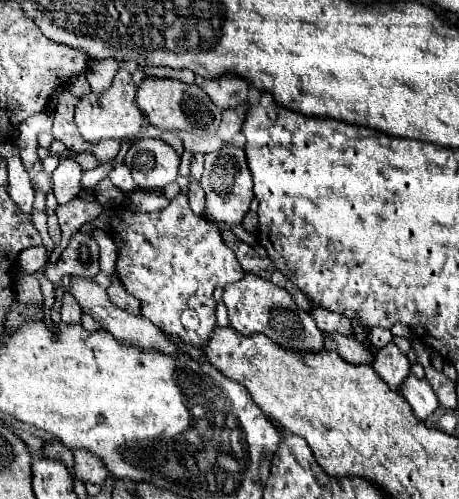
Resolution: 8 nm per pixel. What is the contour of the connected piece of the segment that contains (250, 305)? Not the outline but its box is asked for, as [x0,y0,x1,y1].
[222,272,324,352]

